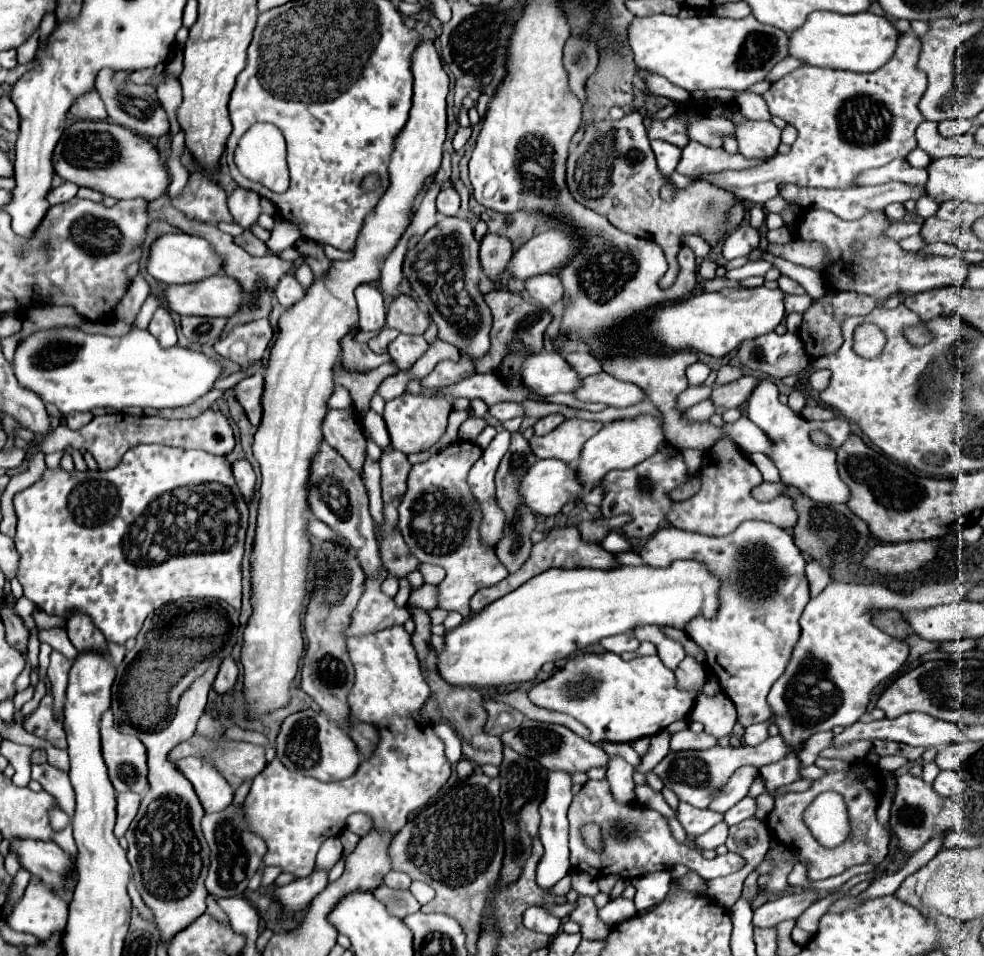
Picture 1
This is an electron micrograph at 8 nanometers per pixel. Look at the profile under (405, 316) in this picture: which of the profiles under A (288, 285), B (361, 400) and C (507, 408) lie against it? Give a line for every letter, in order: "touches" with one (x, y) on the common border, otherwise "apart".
A: apart
B: apart
C: apart

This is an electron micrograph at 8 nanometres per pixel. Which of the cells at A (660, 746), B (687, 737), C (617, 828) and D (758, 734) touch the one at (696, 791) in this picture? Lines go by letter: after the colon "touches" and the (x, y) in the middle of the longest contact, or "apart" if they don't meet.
A: touches (661, 760)
B: touches (695, 749)
C: apart
D: touches (752, 745)

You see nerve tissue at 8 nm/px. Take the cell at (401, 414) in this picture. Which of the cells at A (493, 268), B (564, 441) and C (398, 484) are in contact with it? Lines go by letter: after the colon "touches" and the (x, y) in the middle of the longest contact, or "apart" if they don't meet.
A: apart
B: apart
C: touches (398, 450)

